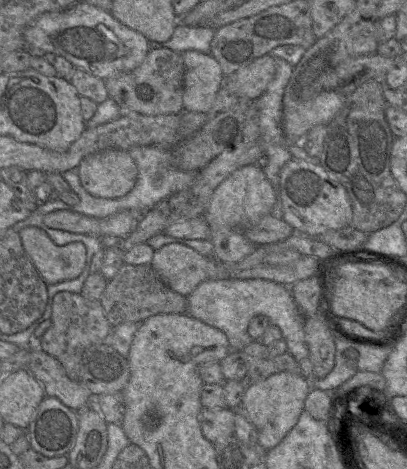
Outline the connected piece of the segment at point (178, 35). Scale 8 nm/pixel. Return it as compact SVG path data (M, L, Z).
M178 24L168 41L150 42L150 50L167 48L179 54L188 50L209 53L215 31L210 26L189 27Z

